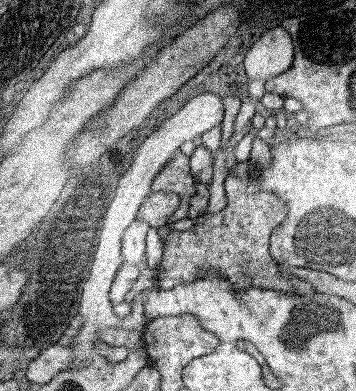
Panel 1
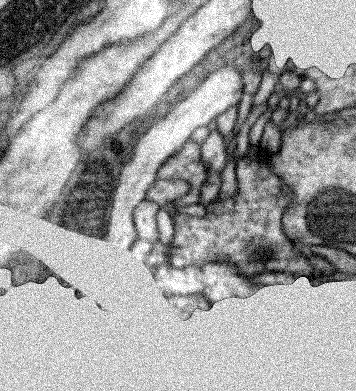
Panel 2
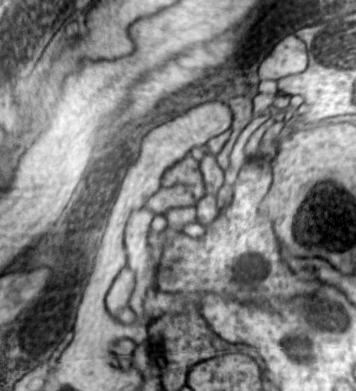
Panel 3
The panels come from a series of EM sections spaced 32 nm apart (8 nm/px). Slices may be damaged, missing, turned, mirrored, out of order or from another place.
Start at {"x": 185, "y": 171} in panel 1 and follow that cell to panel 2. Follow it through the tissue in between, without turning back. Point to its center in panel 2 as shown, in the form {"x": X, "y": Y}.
{"x": 185, "y": 167}

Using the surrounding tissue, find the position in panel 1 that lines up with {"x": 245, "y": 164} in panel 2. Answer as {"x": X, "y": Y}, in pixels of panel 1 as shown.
{"x": 234, "y": 179}

